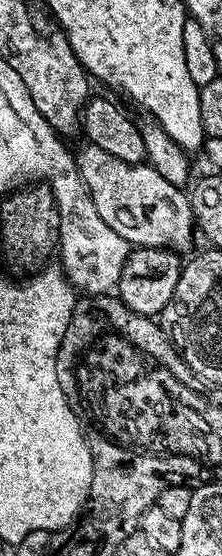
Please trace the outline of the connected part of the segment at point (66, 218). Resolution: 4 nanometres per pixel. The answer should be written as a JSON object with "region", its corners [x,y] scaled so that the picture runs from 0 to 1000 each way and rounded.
{"region":[[[347,293],[315,297],[315,306],[279,306],[279,313],[243,313],[243,320],[203,320],[203,333],[234,338],[261,360],[275,383],[275,417],[266,421],[266,459],[284,491],[302,505],[347,520],[414,518],[459,496],[550,489],[590,453],[586,437],[532,424],[450,394],[450,385],[414,365],[410,349],[392,345],[365,317],[351,313]]]}

